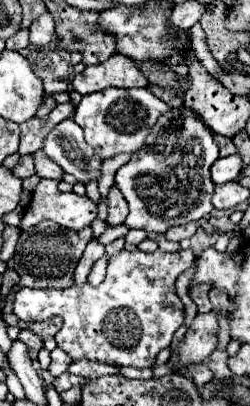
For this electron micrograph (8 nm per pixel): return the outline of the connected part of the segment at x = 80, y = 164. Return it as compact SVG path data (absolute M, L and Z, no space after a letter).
M73 118L59 122L53 132L49 132L43 150L81 184L89 184L101 176L101 160L97 160L93 148L83 140L83 130Z

